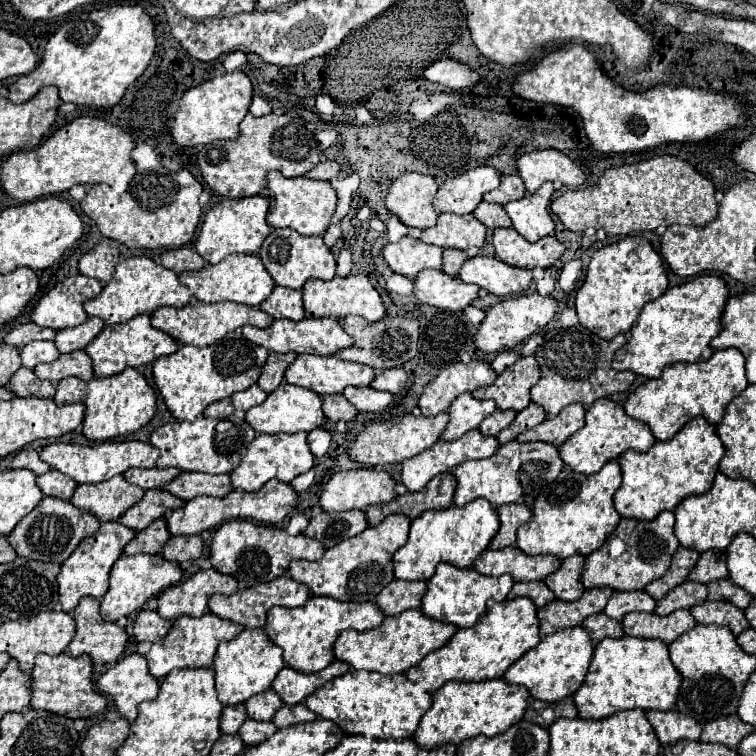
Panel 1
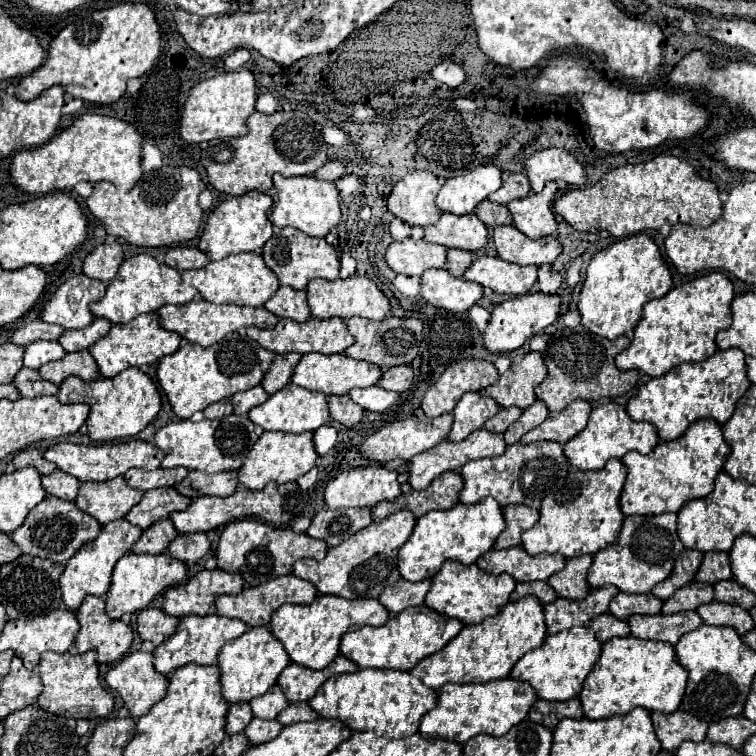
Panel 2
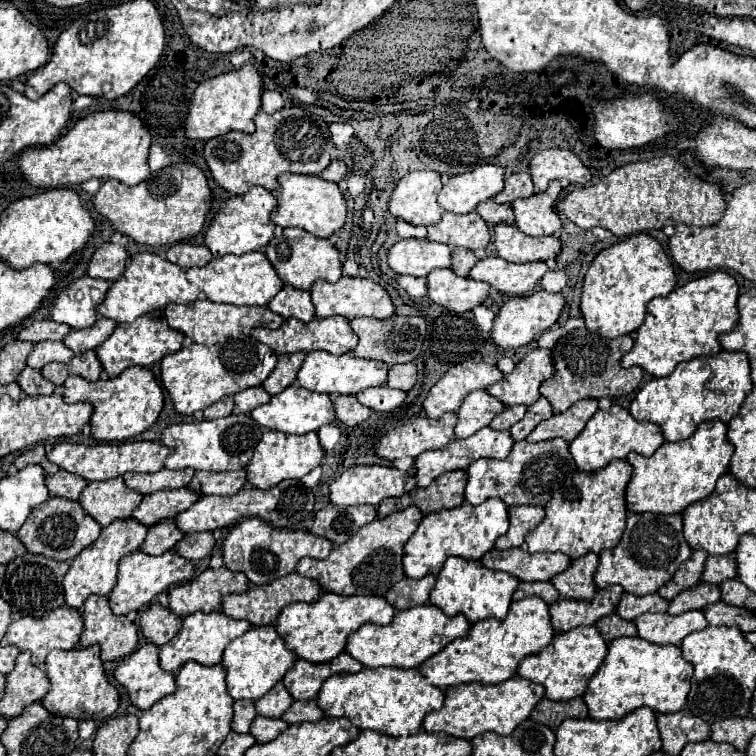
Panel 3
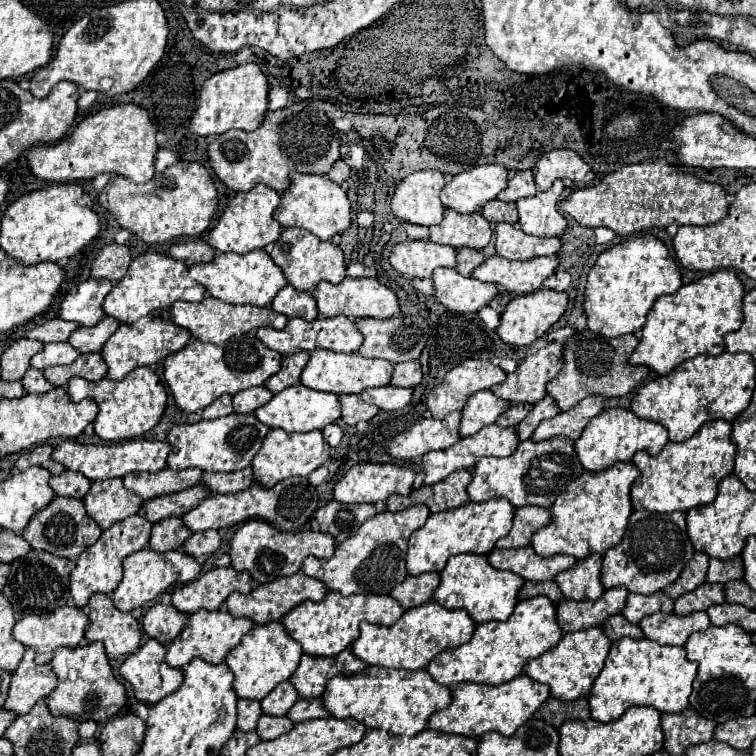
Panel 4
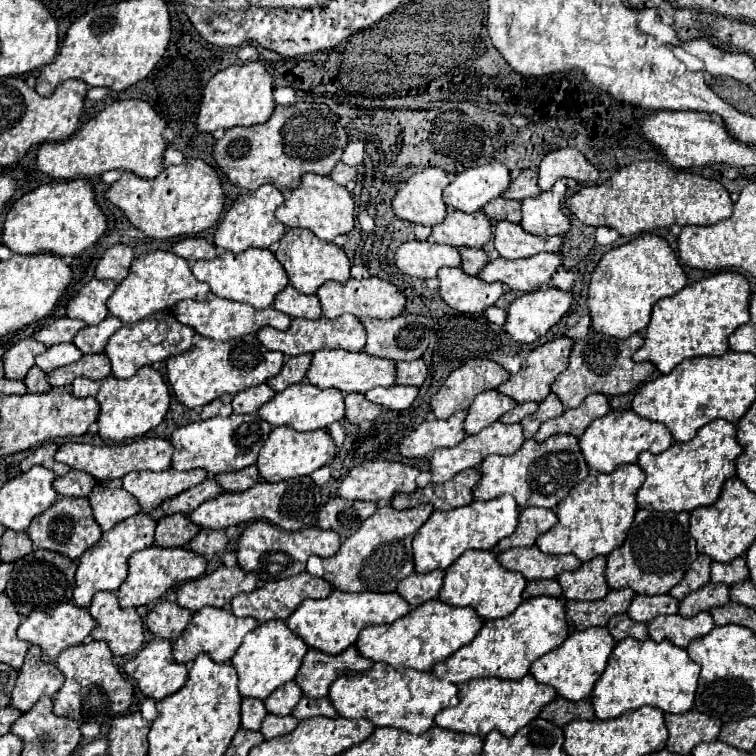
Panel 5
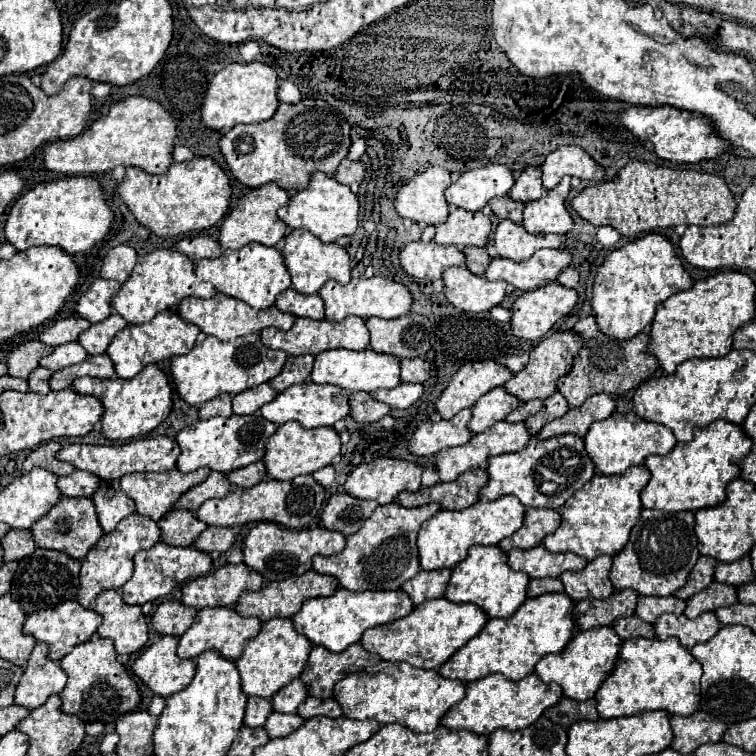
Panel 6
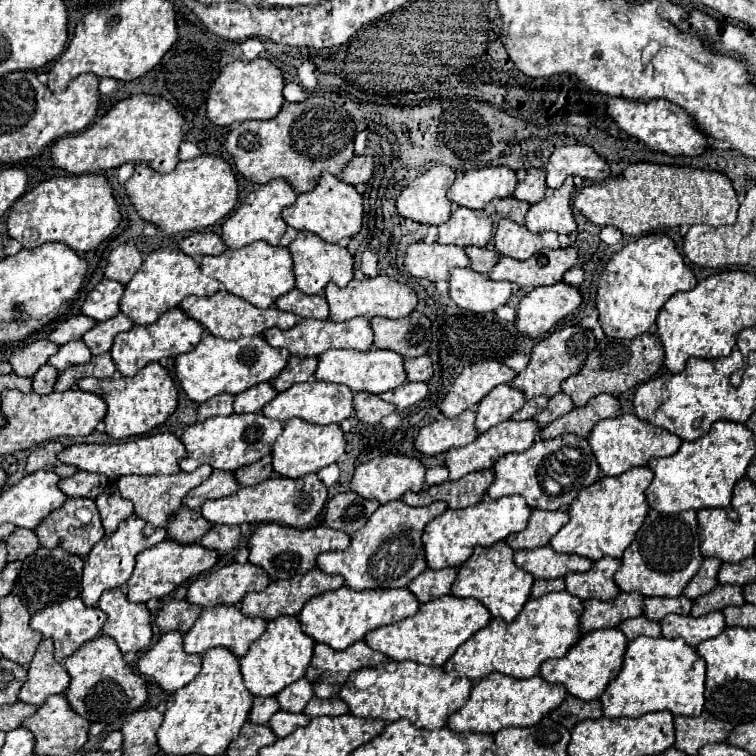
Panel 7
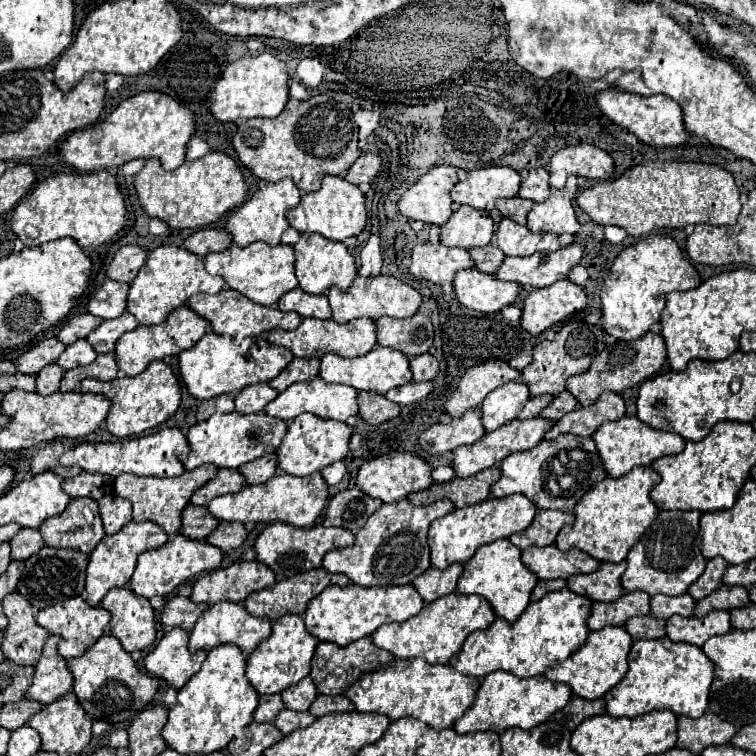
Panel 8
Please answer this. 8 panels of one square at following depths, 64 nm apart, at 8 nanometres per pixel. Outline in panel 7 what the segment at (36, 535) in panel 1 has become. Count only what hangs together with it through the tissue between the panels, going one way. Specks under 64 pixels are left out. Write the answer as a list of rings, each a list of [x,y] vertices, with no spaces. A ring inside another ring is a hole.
[[[68,498],[66,504],[60,510],[54,510],[48,518],[44,518],[38,528],[34,530],[38,534],[38,540],[46,548],[64,548],[70,554],[88,556],[88,552],[94,548],[96,542],[104,536],[104,526],[98,516],[96,502],[90,498]]]

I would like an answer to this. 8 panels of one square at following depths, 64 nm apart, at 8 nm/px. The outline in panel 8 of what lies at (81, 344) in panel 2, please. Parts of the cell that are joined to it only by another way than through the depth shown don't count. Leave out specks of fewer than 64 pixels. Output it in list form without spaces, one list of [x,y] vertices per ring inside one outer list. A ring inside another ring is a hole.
[[[124,312],[120,318],[104,320],[96,330],[90,332],[88,342],[92,344],[92,348],[98,354],[106,354],[106,352],[112,352],[116,348],[116,342],[122,334],[132,332],[132,328],[136,328],[136,326],[138,326],[136,318],[130,312]]]

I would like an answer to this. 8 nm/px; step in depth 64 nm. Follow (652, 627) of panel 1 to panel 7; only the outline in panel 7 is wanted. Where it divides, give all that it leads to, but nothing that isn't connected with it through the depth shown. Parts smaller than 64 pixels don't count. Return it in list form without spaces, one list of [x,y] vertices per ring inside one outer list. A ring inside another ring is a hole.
[[[710,612],[708,616],[700,616],[700,618],[670,614],[670,616],[664,616],[660,624],[662,624],[664,638],[670,638],[670,640],[682,638],[694,648],[704,640],[714,638],[726,630],[722,612]]]

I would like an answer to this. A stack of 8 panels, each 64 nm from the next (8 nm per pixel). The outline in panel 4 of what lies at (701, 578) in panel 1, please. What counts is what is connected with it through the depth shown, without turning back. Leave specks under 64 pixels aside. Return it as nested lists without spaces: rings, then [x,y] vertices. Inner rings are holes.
[[[730,558],[730,560],[710,560],[710,568],[708,568],[708,582],[720,582],[726,584],[728,580],[738,580],[744,578],[744,564],[742,558]]]

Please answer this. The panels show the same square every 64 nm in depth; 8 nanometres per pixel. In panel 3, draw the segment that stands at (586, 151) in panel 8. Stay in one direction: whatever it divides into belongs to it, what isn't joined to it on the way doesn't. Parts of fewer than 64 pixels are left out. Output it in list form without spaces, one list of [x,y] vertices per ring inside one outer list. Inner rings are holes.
[[[550,148],[536,154],[530,162],[532,182],[536,192],[544,192],[550,180],[568,180],[576,186],[586,186],[592,180],[592,172],[580,162],[580,158],[572,150]]]

